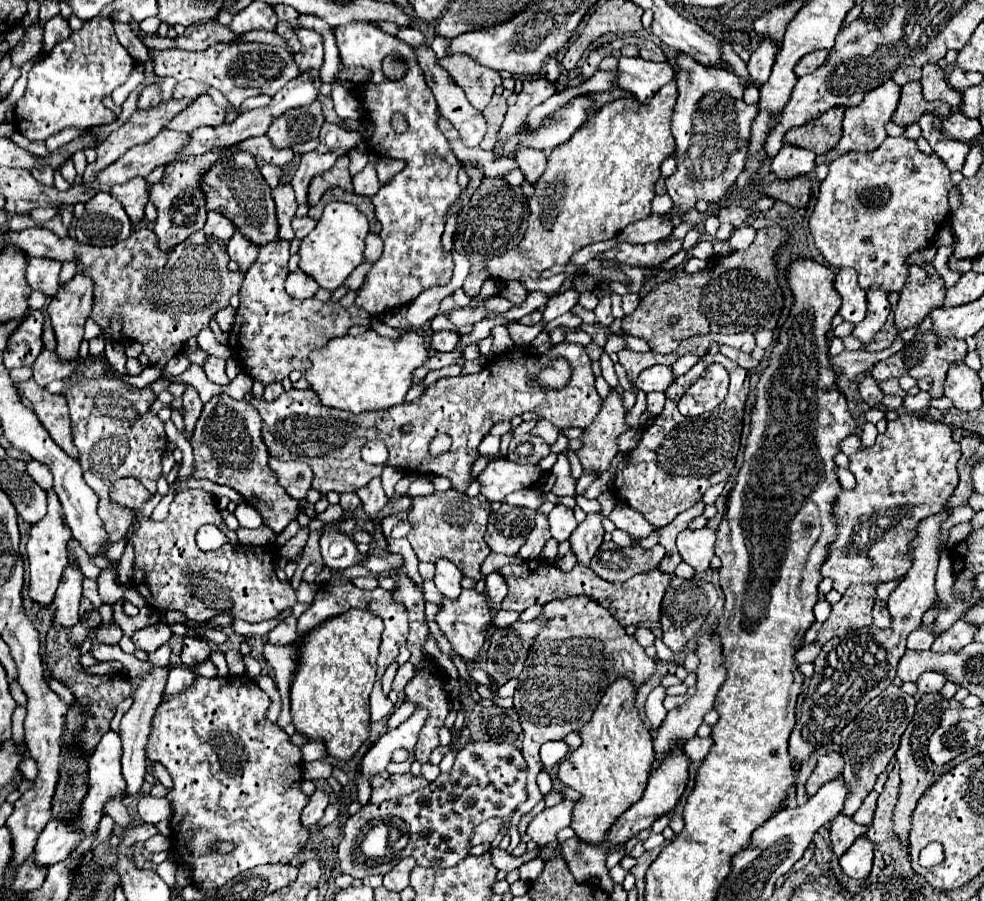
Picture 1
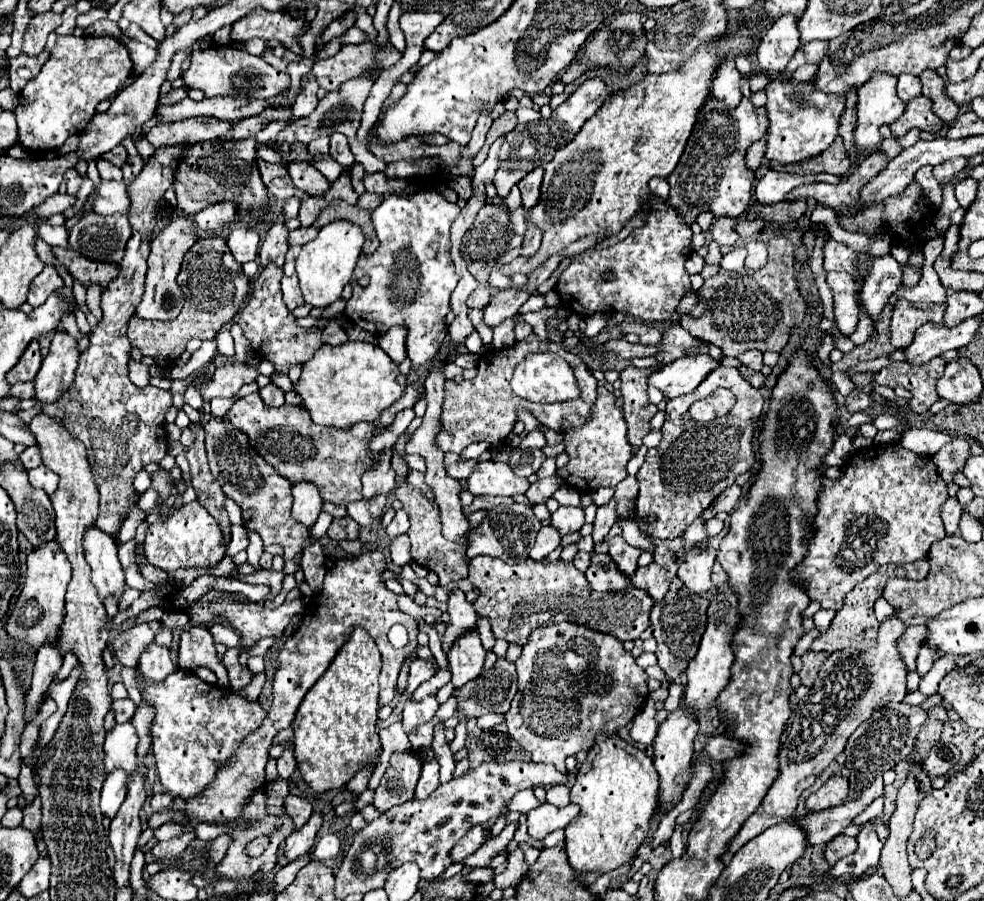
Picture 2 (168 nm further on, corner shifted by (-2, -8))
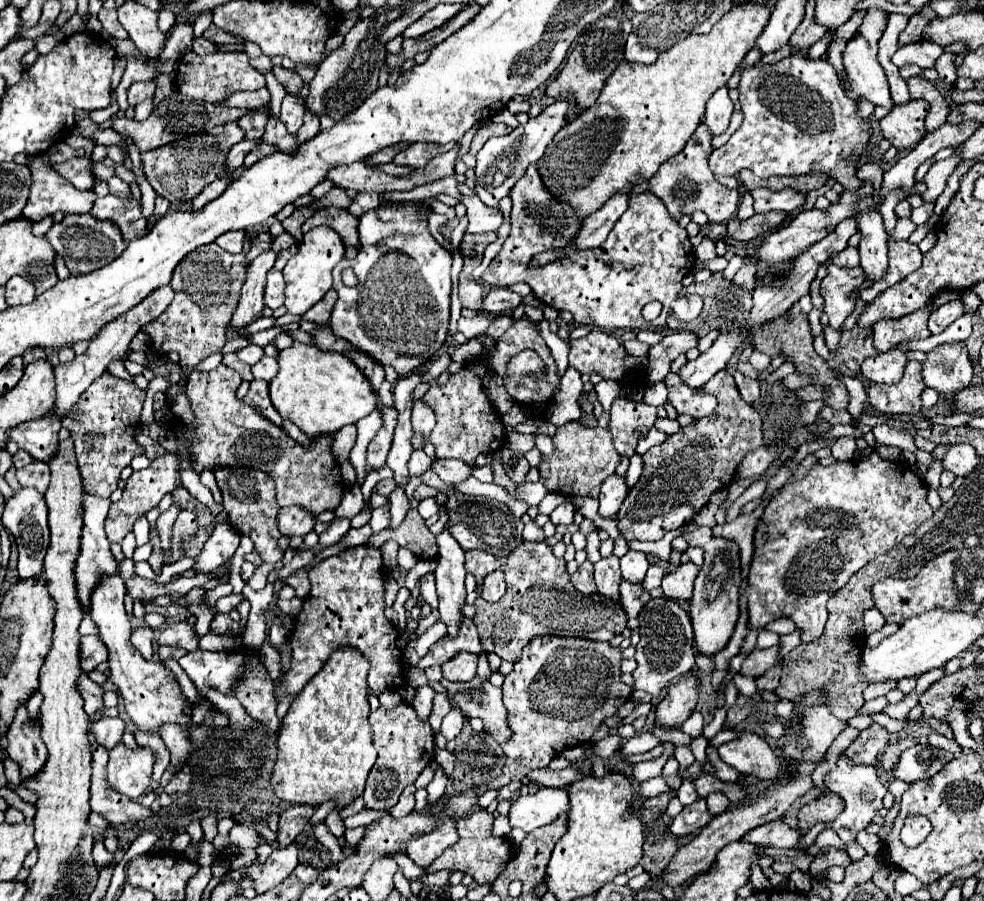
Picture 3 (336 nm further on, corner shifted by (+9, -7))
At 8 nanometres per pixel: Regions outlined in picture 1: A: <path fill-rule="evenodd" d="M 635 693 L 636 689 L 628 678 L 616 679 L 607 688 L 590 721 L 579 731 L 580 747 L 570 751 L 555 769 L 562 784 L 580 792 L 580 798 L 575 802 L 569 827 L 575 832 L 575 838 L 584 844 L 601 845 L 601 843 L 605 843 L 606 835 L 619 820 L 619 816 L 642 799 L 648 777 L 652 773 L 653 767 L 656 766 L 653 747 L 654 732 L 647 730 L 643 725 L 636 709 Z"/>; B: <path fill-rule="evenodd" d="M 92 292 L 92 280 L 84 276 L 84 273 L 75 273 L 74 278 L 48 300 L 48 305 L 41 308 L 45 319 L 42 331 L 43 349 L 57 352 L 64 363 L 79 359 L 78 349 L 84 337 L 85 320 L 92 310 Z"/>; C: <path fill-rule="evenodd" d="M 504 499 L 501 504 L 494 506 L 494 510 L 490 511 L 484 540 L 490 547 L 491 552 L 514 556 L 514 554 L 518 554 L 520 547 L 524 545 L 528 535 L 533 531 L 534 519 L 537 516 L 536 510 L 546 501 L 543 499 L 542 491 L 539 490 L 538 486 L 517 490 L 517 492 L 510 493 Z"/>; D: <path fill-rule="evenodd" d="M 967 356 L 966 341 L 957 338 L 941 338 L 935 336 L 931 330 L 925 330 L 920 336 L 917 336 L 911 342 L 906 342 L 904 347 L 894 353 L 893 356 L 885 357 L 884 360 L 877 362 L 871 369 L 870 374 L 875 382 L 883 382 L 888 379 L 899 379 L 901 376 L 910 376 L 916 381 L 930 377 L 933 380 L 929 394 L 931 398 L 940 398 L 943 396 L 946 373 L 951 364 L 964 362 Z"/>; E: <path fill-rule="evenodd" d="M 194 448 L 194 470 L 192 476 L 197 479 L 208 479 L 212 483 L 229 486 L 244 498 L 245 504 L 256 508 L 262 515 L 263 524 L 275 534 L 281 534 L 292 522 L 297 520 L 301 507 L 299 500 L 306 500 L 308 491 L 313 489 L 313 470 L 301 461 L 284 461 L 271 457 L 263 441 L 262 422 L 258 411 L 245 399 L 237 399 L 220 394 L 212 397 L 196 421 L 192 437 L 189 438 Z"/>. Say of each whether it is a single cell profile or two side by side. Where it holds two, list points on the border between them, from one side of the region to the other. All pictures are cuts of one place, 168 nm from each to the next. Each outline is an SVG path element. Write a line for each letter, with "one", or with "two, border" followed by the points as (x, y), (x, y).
A: one
B: two, border (47, 305), (46, 313), (55, 337), (55, 350)
C: two, border (504, 501), (511, 505), (529, 507), (535, 510)
D: one
E: two, border (270, 456), (268, 458), (268, 466), (279, 484), (297, 501)

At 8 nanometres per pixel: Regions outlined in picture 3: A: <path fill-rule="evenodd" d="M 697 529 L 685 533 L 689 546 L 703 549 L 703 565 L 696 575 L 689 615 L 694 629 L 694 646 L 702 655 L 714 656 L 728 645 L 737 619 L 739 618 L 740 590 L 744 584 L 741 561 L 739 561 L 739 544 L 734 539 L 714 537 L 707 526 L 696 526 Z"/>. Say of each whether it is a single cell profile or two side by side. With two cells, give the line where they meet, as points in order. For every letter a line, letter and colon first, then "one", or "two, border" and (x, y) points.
A: one

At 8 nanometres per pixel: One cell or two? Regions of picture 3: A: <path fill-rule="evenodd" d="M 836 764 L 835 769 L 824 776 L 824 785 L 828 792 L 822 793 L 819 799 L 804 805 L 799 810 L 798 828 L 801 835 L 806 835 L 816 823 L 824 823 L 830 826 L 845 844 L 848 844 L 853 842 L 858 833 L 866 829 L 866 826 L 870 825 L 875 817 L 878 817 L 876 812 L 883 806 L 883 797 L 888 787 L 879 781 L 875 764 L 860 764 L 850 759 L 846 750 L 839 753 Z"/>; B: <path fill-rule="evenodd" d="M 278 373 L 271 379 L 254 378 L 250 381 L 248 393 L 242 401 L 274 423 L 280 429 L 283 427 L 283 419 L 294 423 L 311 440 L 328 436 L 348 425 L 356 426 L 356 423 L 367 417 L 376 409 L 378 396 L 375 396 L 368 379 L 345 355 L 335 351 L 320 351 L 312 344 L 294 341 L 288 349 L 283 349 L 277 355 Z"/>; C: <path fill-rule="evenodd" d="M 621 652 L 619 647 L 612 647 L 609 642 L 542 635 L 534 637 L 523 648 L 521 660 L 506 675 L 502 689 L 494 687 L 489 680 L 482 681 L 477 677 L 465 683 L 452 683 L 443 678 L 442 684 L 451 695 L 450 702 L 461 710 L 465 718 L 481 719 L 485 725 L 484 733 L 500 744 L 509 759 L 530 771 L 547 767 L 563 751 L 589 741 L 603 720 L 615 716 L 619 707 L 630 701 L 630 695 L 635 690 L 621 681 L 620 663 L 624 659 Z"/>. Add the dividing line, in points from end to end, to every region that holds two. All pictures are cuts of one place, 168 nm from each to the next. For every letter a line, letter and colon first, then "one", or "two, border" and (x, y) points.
A: two, border (828, 791), (834, 792), (843, 801), (843, 810), (830, 825)
B: two, border (268, 381), (267, 394), (271, 405), (283, 418)
C: two, border (502, 689), (501, 701), (506, 709), (507, 723), (513, 736), (500, 744)

